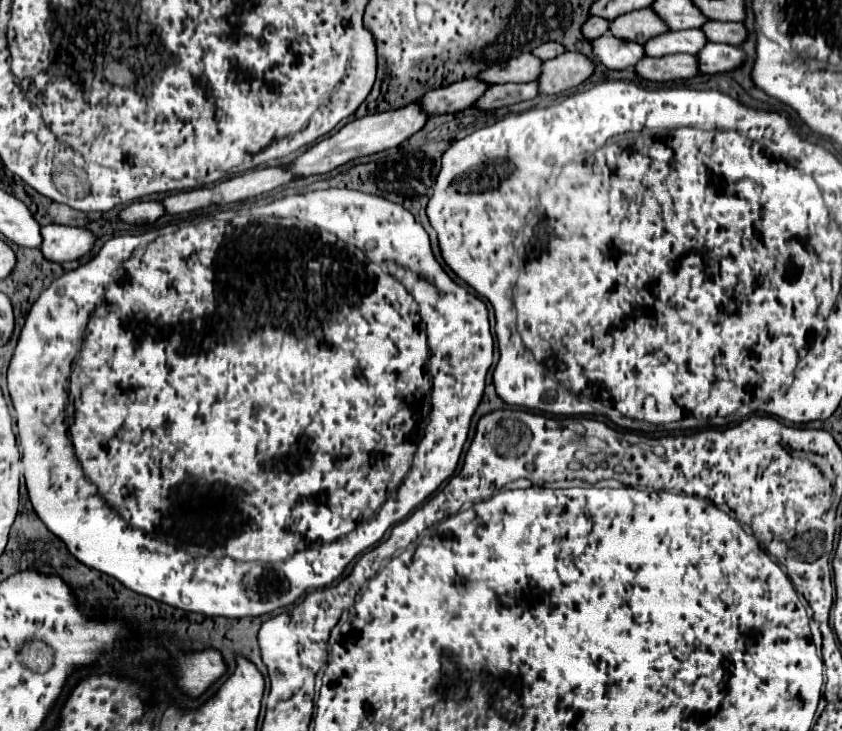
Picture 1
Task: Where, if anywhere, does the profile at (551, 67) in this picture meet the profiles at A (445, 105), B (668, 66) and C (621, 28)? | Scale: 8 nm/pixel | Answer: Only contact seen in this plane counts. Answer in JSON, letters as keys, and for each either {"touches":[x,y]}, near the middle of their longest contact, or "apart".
{"A":"apart","B":"apart","C":"apart"}

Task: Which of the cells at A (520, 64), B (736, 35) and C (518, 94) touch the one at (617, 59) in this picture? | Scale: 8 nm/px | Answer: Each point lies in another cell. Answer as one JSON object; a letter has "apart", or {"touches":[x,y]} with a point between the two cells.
{"A":"apart","B":"apart","C":"apart"}

